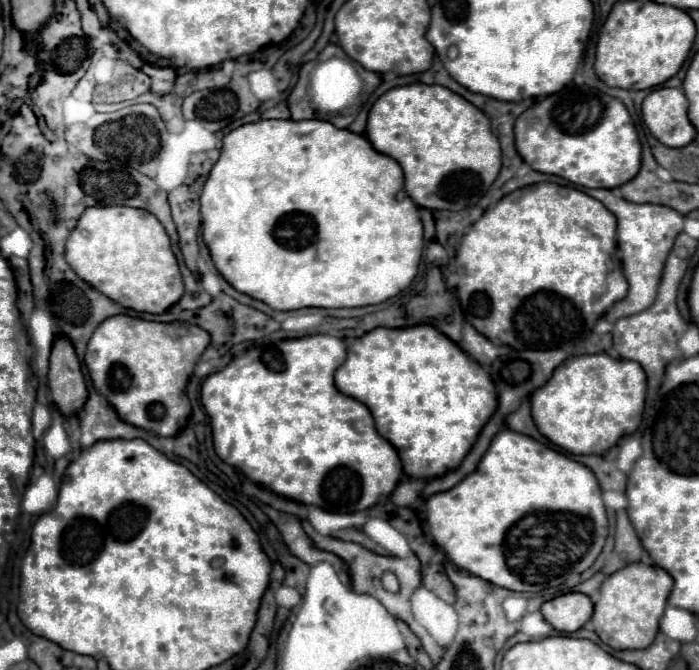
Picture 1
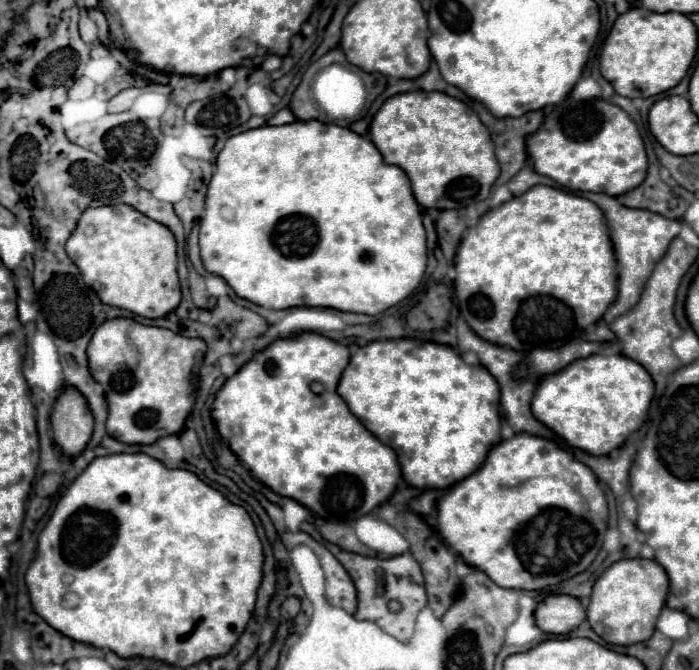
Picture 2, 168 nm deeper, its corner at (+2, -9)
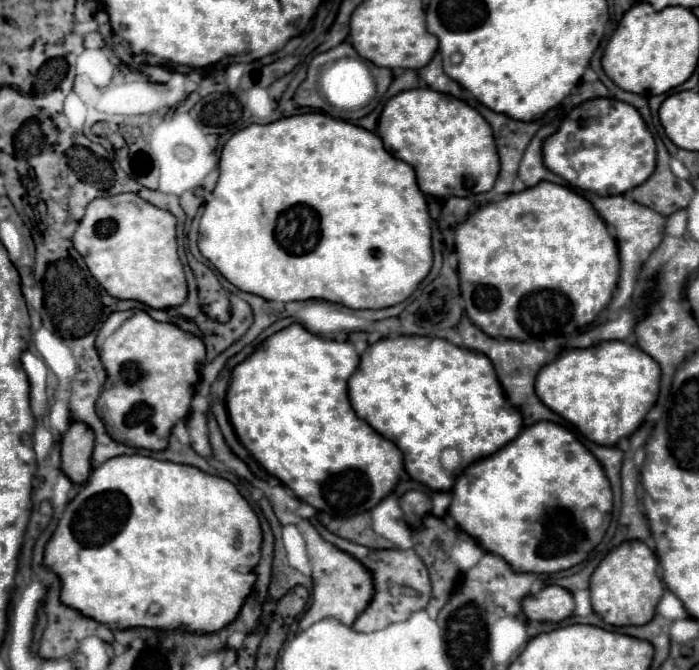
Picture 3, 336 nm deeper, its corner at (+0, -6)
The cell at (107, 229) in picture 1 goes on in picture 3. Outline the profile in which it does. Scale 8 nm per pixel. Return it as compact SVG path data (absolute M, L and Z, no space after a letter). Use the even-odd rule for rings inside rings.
M135 193L93 199L73 235L75 249L83 255L91 275L115 299L141 301L153 309L183 305L187 281L177 255L177 219Z

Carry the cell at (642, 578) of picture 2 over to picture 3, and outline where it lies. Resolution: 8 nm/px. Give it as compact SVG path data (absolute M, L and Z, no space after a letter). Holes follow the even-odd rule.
M625 541L605 555L591 575L591 605L593 611L603 617L605 623L623 625L645 625L653 619L655 607L665 591L659 573L655 553L641 541Z

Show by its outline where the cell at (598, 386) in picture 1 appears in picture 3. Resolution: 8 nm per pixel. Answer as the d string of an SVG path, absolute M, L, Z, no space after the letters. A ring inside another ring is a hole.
M603 341L599 345L587 349L567 349L555 361L543 365L537 373L535 391L537 397L555 413L565 417L571 425L575 425L587 439L599 445L617 445L621 437L631 435L651 409L659 393L661 369L659 365L637 345L627 341Z

